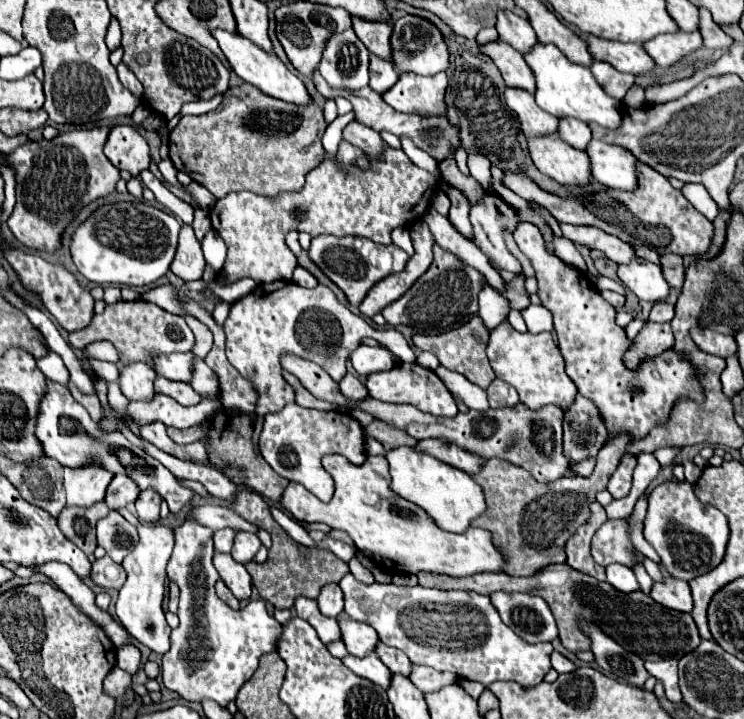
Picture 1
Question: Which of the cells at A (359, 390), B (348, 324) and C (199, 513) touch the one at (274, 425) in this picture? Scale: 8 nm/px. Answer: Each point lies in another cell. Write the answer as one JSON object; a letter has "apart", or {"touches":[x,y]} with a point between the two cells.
{"A":"apart","B":{"touches":[279,410]},"C":"apart"}

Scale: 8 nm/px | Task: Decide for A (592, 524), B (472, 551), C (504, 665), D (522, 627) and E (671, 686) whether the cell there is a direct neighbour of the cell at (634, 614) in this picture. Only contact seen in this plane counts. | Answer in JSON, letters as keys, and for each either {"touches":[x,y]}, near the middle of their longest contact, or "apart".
{"A":{"touches":[584,572]},"B":{"touches":[459,577]},"C":{"touches":[454,589]},"D":{"touches":[526,592]},"E":{"touches":[661,659]}}

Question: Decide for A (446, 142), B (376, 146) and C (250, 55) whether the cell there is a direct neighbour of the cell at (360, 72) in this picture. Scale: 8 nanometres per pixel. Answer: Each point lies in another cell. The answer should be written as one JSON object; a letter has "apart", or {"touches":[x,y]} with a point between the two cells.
{"A":{"touches":[338,88]},"B":"apart","C":"apart"}

